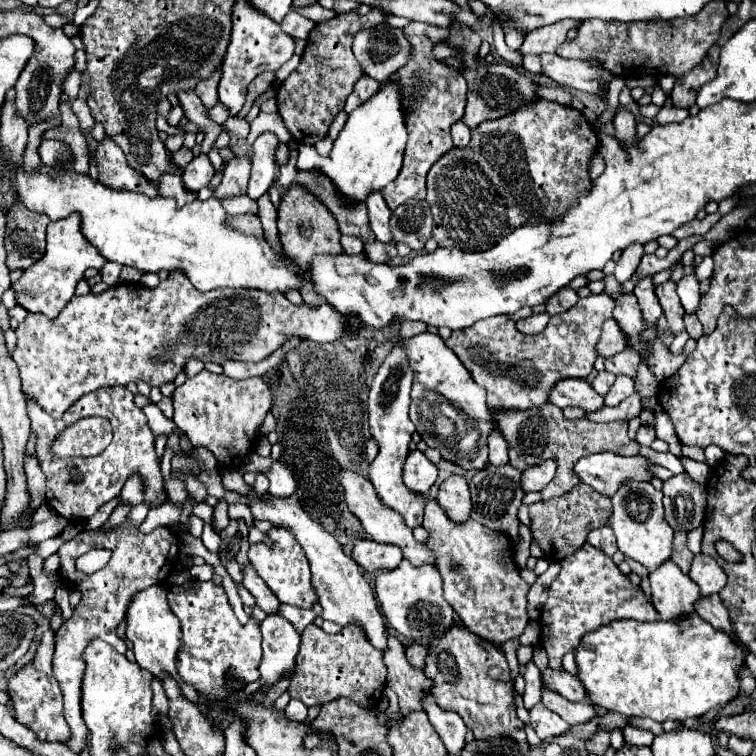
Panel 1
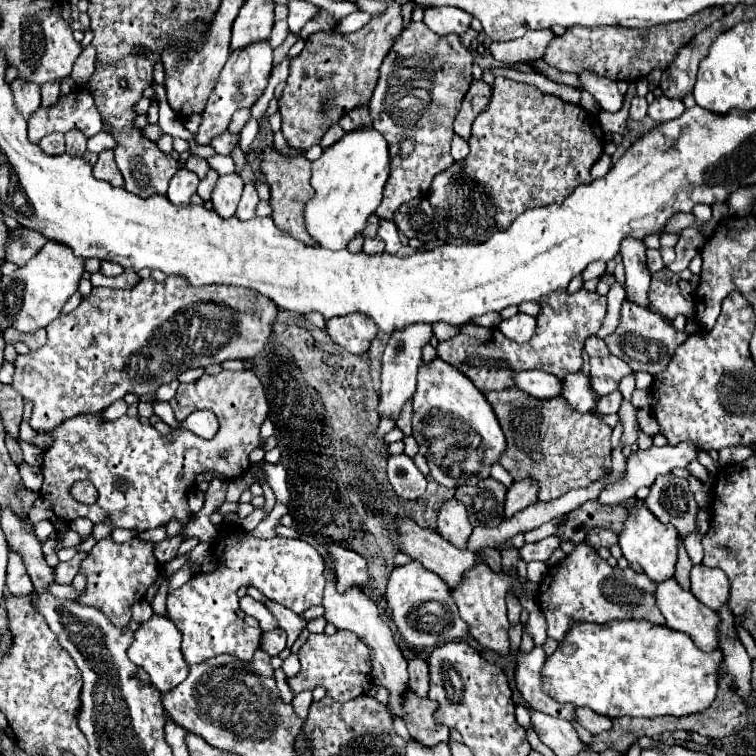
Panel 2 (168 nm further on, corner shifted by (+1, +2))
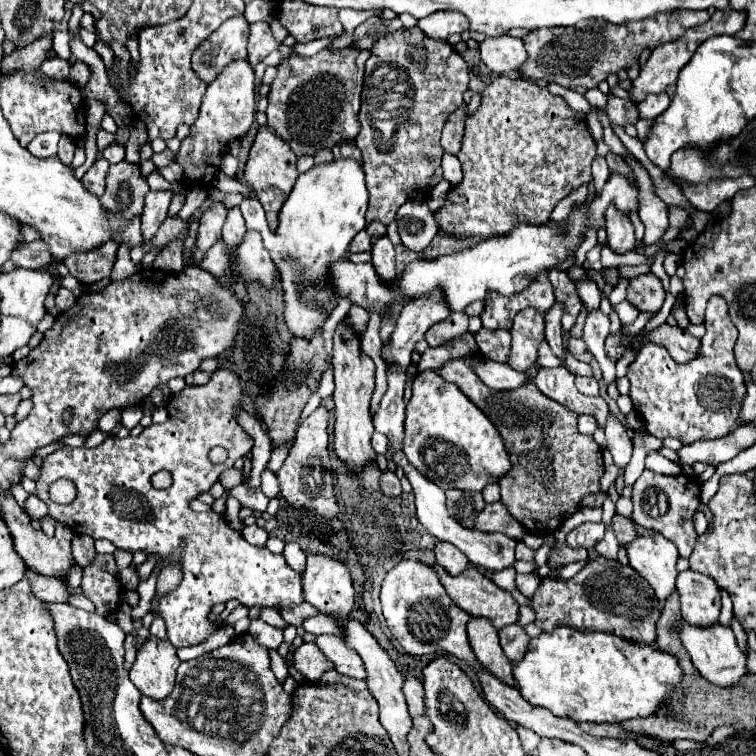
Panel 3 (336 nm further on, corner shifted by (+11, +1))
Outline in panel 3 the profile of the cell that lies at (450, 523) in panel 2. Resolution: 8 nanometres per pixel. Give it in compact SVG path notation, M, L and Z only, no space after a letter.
M439 542L435 546L435 556L437 556L437 564L441 568L445 568L451 576L459 576L465 566L467 566L467 556L463 552L459 552L453 544L449 542Z

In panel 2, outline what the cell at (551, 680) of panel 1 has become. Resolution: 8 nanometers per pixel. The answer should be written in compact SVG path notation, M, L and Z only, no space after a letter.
M535 647L531 653L519 651L517 659L519 663L517 663L515 677L517 677L517 687L523 693L525 701L537 711L567 719L575 727L583 743L592 743L593 735L575 721L575 707L571 707L571 703L563 703L563 705L555 703L555 699L551 699L551 695L543 691L541 679L543 679L543 663L547 661L545 651L541 647Z

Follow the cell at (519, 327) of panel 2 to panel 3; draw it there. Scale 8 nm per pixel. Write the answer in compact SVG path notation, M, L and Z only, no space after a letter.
M481 328L475 334L477 352L493 362L507 364L509 360L509 348L511 348L511 332L507 330L485 330Z

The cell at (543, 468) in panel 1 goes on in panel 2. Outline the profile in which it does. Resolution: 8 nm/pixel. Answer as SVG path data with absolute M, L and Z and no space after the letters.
M521 479L515 481L509 489L507 489L507 501L505 501L505 517L511 517L513 513L525 509L527 505L537 501L537 491L539 485L535 483L535 479Z

